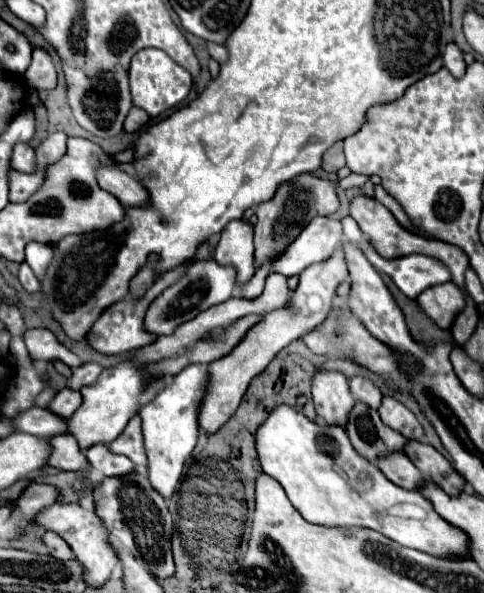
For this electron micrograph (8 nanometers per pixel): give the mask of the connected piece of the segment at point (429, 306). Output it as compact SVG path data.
M455 283L429 287L417 297L417 301L423 311L443 329L451 325L451 319L455 319L457 309L464 309L466 305L465 295L461 289L457 289Z

